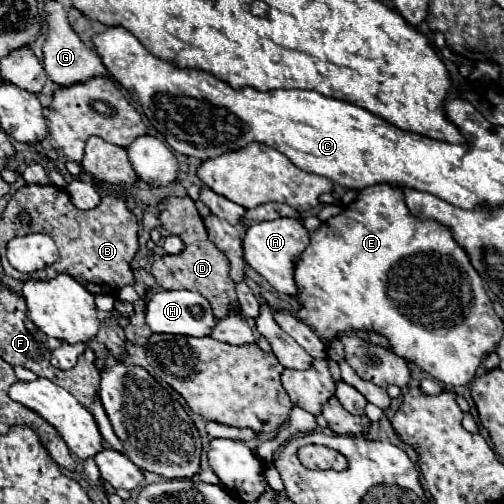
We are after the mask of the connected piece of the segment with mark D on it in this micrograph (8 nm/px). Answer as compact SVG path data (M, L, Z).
M173 197L173 199L165 199L161 205L161 221L163 227L169 233L179 235L187 249L177 253L177 255L165 255L159 261L153 263L153 277L157 281L159 287L163 289L189 289L189 291L197 291L201 293L213 307L213 315L217 319L227 317L227 309L231 305L237 305L237 297L235 297L235 283L229 279L229 259L225 257L225 253L221 253L209 239L201 221L199 211L195 209L195 203L189 197Z

